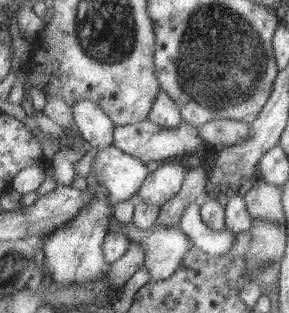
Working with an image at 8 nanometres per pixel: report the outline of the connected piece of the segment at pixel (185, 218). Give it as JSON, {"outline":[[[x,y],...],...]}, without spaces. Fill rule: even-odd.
{"outline":[[[192,203],[184,211],[179,227],[191,239],[192,245],[213,256],[226,255],[235,246],[235,235],[226,229],[211,230],[201,218],[200,206]]]}

